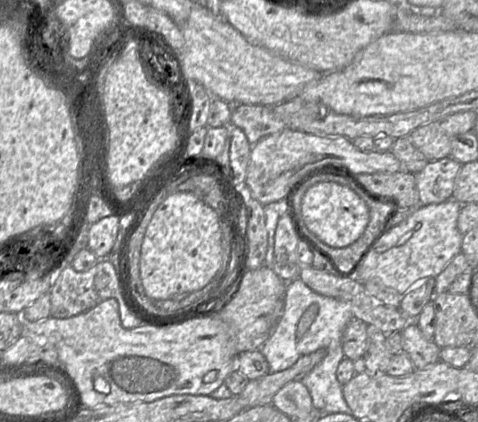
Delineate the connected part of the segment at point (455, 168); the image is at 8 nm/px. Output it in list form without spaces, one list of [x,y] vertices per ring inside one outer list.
[[[453,157],[429,161],[415,174],[419,205],[438,204],[453,198],[455,178],[462,164]]]

